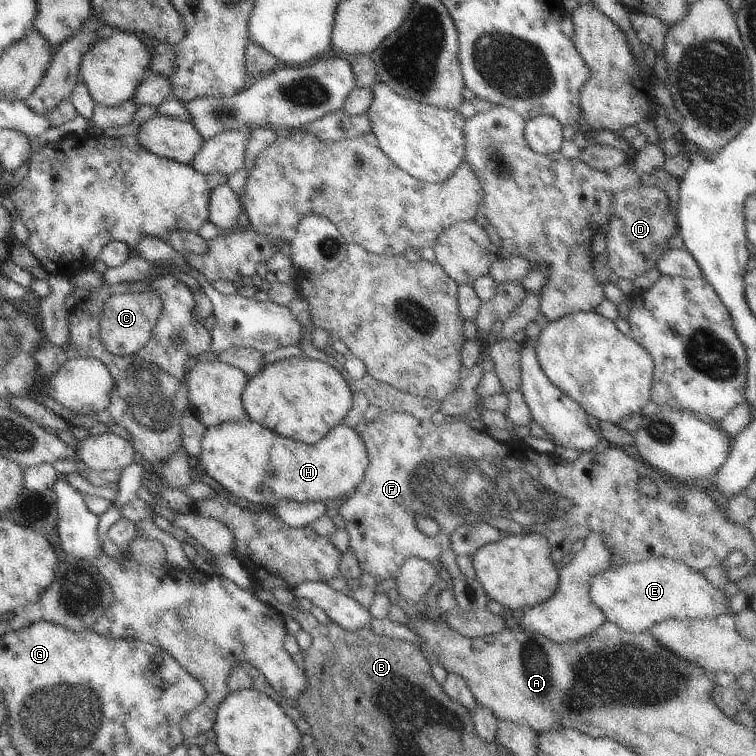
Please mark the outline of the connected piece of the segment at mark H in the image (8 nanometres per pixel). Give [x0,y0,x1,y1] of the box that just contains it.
[199,420,370,508]

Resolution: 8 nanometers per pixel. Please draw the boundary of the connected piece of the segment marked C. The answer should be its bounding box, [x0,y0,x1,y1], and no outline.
[101,290,164,356]

